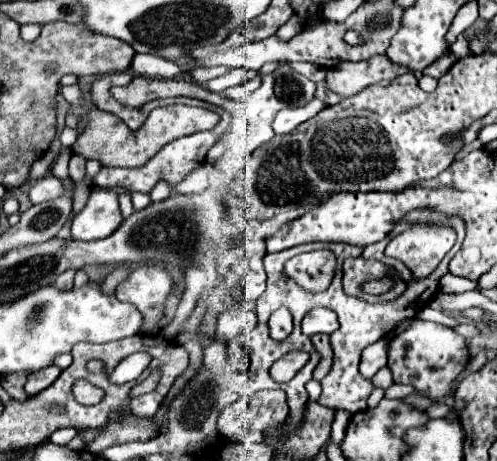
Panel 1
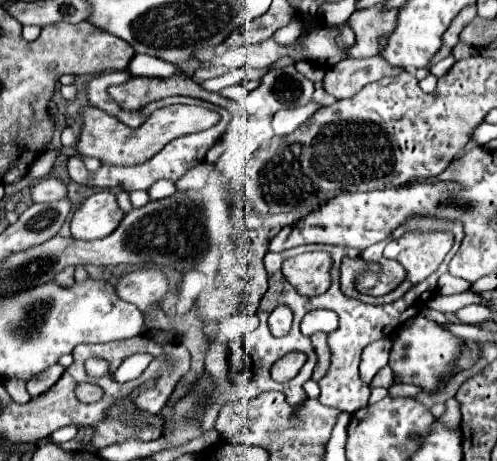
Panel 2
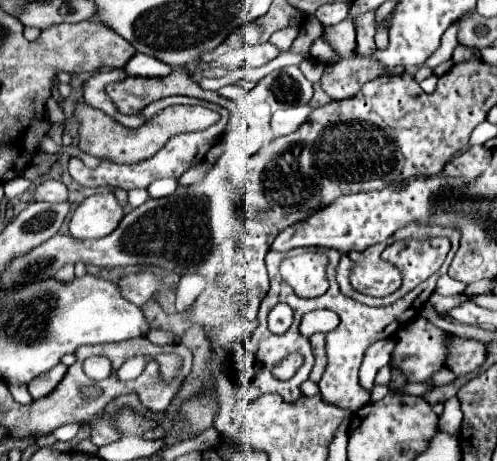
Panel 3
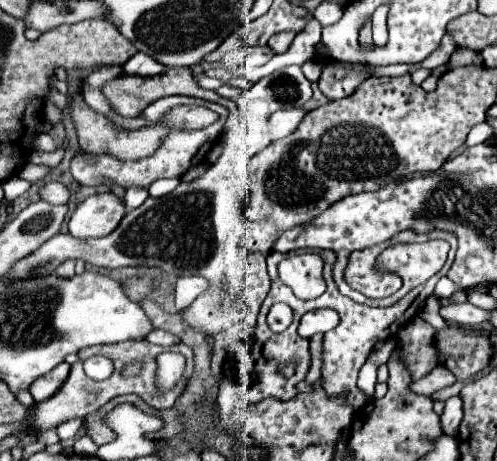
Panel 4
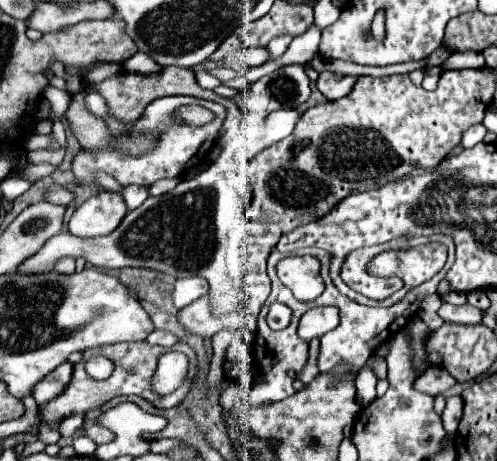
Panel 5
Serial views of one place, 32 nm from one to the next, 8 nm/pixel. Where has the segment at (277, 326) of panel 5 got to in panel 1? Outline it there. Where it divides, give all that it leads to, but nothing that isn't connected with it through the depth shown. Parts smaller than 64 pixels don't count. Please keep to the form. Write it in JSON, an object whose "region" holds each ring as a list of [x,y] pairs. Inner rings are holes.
{"region":[[[278,308],[272,316],[270,316],[270,338],[272,340],[286,340],[292,334],[292,316],[286,308]]]}

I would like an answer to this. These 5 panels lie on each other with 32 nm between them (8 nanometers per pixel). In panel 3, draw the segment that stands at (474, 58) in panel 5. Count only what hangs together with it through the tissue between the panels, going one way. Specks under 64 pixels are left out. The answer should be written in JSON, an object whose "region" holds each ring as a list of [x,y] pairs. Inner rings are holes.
{"region":[[[456,46],[454,48],[454,54],[452,54],[452,58],[454,58],[454,64],[458,64],[458,62],[464,62],[464,60],[468,60],[468,58],[476,58],[478,56],[478,52],[476,50],[472,50],[472,48],[468,48],[468,46]]]}

